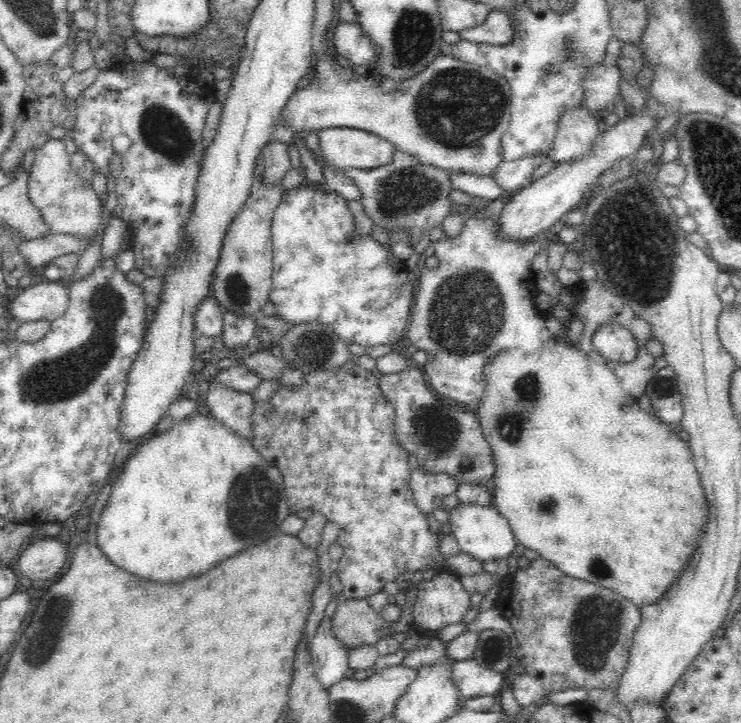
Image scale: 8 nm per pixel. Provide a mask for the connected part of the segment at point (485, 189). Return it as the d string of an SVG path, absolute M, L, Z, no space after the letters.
M452 172L450 179L454 189L485 201L496 199L504 191L490 176L478 176L474 172Z

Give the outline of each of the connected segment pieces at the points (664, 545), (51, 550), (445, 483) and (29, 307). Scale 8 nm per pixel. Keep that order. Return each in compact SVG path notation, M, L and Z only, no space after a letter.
M564 337L546 341L532 354L524 353L518 348L501 350L483 366L483 379L487 387L476 406L476 413L494 458L495 472L489 486L493 494L492 506L504 516L516 542L523 544L526 549L536 551L540 558L550 562L565 576L616 591L636 606L658 602L670 586L684 576L690 560L696 554L699 545L697 543L702 540L710 516L706 492L702 489L700 474L696 470L687 442L671 426L640 408L638 401L620 388L614 371L605 362L590 359L582 353L579 345L569 345Z
M56 538L38 540L26 547L16 559L17 573L26 582L30 580L50 580L58 575L67 564L66 542L58 542Z
M421 466L411 470L409 480L418 509L425 515L432 514L441 498L454 495L459 482L451 474L430 472Z
M40 281L10 294L11 314L17 322L52 322L67 309L70 290L64 281Z

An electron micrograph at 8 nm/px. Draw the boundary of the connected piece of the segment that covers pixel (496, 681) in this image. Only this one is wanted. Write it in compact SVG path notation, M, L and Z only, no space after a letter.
M473 658L450 664L452 683L464 699L482 695L496 695L502 690L507 673L494 672L480 666Z

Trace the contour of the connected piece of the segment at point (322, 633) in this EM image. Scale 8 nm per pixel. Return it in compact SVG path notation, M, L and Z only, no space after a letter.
M332 616L322 617L309 651L318 680L324 688L344 679L349 668L347 649L334 635Z

